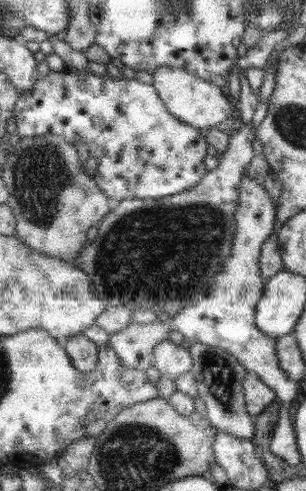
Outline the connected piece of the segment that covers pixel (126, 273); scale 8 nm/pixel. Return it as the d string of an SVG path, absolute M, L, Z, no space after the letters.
M237 124L236 129L232 133L232 138L230 139L229 147L218 156L219 163L216 168L208 171L208 174L203 177L201 183L197 183L197 187L193 189L187 189L183 193L176 193L172 196L159 197L153 199L124 199L115 203L115 207L109 212L108 216L104 217L104 220L100 223L98 229L98 235L93 241L88 241L84 248L80 251L80 259L82 259L82 270L91 278L94 285L94 290L97 297L109 301L109 299L115 299L115 305L127 305L131 307L131 299L135 299L137 295L141 295L143 299L151 299L151 301L157 301L157 289L159 289L159 301L163 299L177 299L179 295L191 295L193 291L195 293L205 293L205 291L210 291L215 275L221 273L224 268L225 262L228 261L229 257L232 256L232 247L234 239L236 239L237 222L236 213L240 209L240 190L241 180L243 180L246 174L246 169L253 159L253 141L255 141L255 136L257 136L257 129L253 129L253 125L247 124Z

